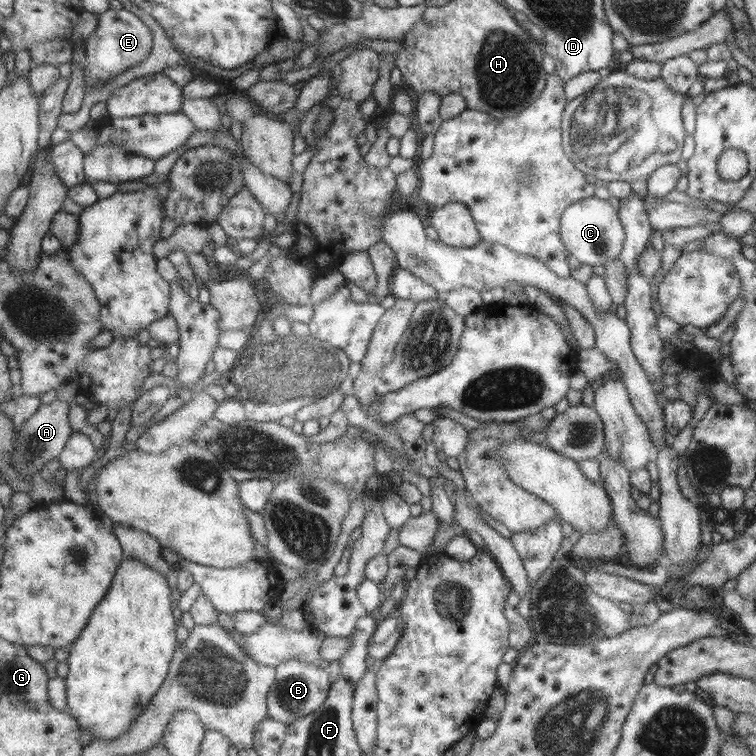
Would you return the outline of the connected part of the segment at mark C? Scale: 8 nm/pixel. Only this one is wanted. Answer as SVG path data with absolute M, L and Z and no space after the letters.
M590 197L573 202L561 214L559 237L569 254L581 265L603 265L618 258L625 234L615 208L608 200Z

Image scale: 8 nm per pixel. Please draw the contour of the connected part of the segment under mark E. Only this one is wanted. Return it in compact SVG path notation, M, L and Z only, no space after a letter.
M122 8L108 10L100 15L97 30L85 44L84 80L96 84L98 80L111 80L145 62L153 52L155 35L152 28L134 11Z

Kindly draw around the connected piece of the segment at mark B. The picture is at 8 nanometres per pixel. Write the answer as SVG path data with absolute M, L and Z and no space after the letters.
M289 659L277 667L277 679L267 696L269 718L289 725L321 709L330 694L332 686L329 670L320 668L317 663L307 663L299 659Z

